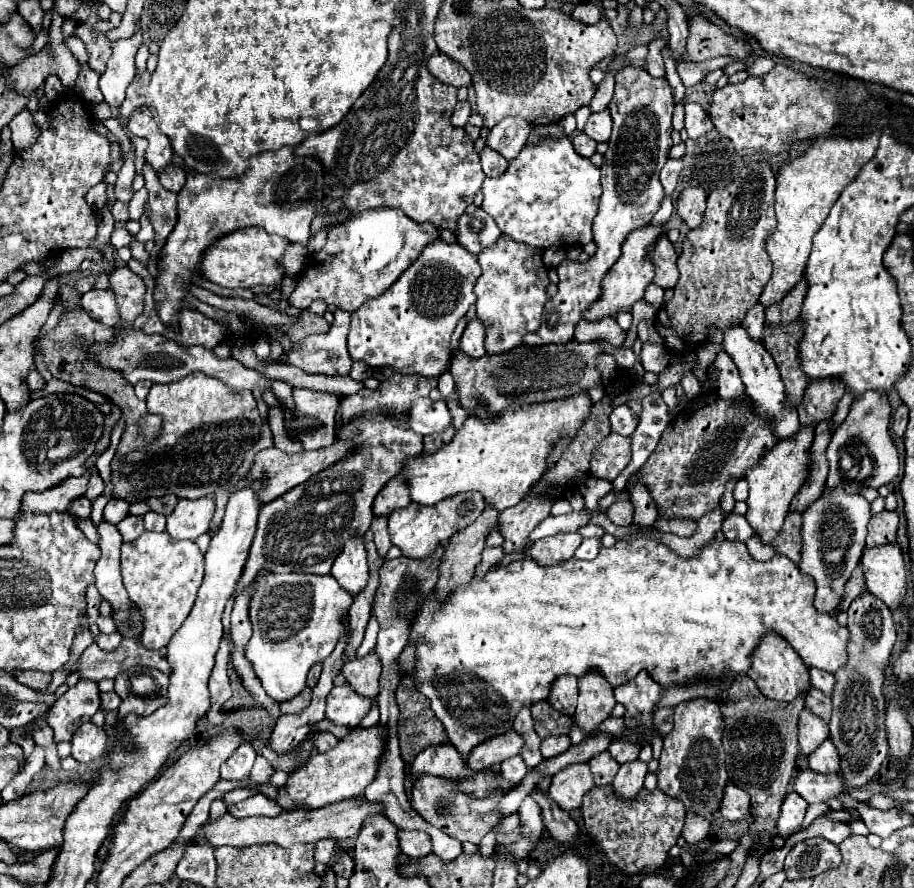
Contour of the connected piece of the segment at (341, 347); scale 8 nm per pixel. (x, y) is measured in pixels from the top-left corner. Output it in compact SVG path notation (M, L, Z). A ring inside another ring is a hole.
M337 309L335 322L327 334L313 334L313 338L305 338L305 342L297 342L297 346L287 352L281 362L297 366L307 374L325 374L325 376L349 376L353 360L347 352L347 332L351 314Z

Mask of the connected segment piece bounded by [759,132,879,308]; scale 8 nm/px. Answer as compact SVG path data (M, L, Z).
M871 132L865 138L847 140L843 136L833 138L819 138L813 146L797 160L785 164L777 176L777 190L775 190L775 216L777 228L767 238L767 254L773 262L771 280L765 284L759 304L769 308L779 304L789 290L801 280L805 262L811 252L811 238L823 226L829 210L841 196L843 188L851 184L861 170L873 156L879 146L879 132Z

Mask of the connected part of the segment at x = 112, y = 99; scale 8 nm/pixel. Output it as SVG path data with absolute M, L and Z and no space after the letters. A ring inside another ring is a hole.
M141 30L135 38L113 42L113 54L107 62L107 70L101 74L99 88L105 96L105 102L115 110L125 100L125 90L135 78L135 54L143 44Z

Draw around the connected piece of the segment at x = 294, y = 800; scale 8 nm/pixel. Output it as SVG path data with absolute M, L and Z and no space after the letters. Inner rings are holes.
M373 726L367 730L353 730L347 738L343 738L333 750L329 752L317 752L309 762L289 774L285 786L277 790L275 802L285 810L315 810L327 804L335 804L347 798L355 798L363 794L365 786L373 782L377 774L377 762L381 754L381 726Z

